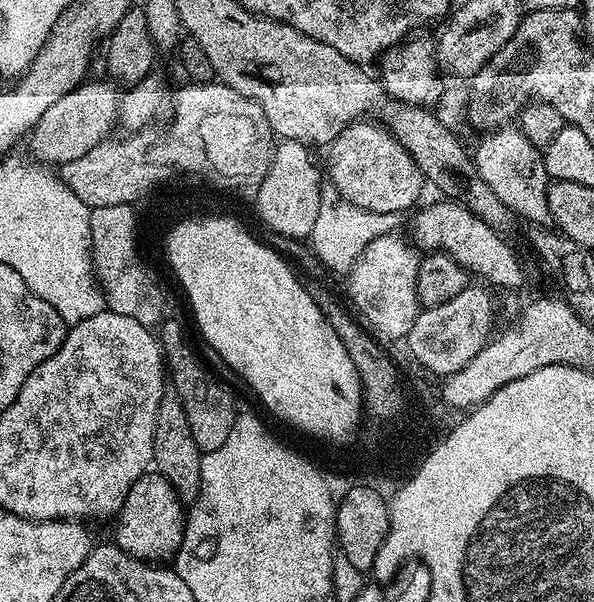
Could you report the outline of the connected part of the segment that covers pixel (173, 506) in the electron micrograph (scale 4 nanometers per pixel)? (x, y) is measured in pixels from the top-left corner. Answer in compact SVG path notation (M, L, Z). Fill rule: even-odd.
M149 470L136 480L127 491L115 521L116 547L131 557L144 562L163 562L170 559L181 544L186 513L182 501L169 481L154 470Z

